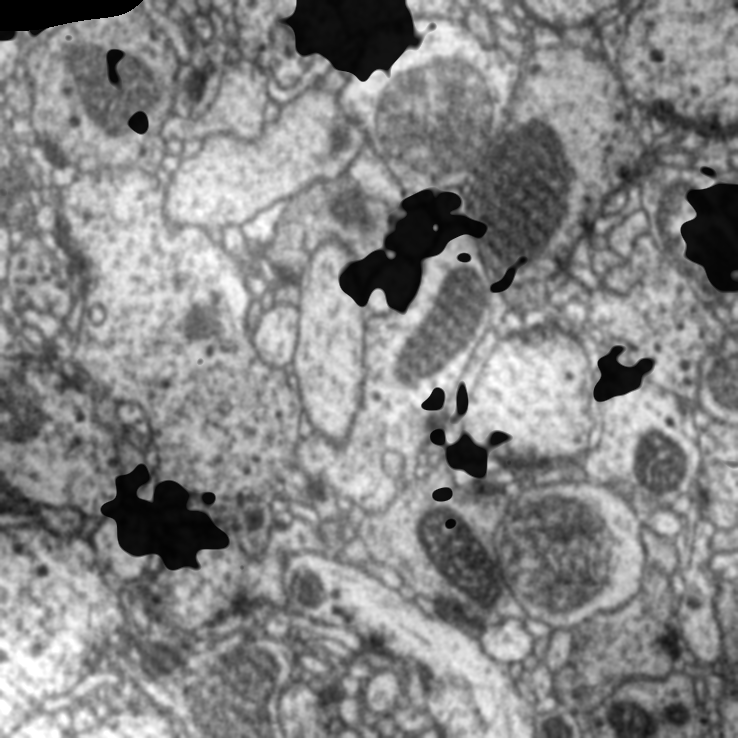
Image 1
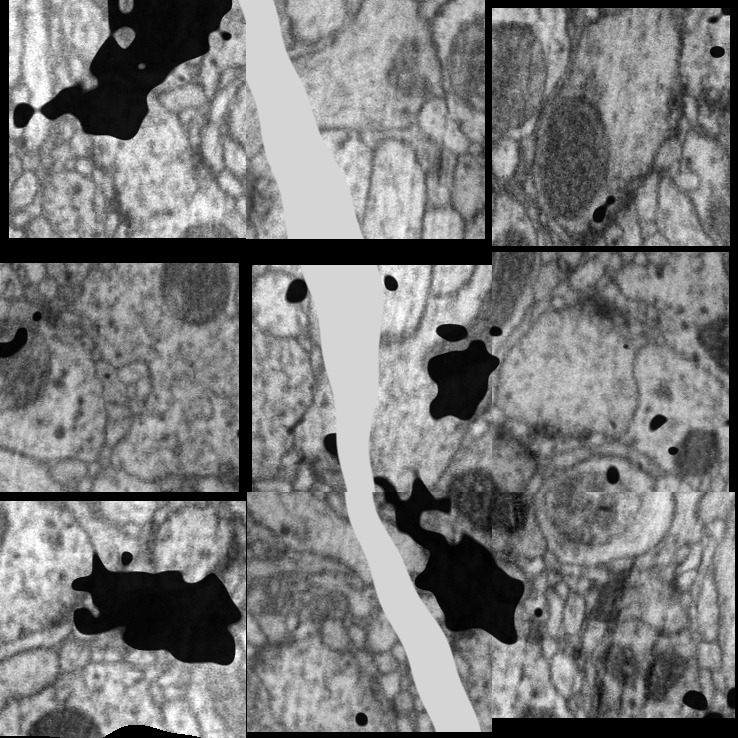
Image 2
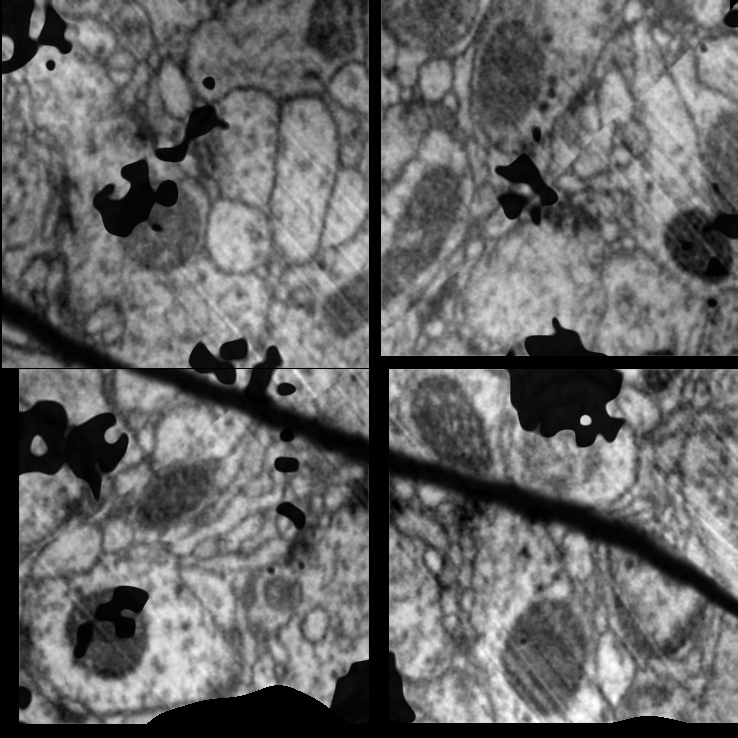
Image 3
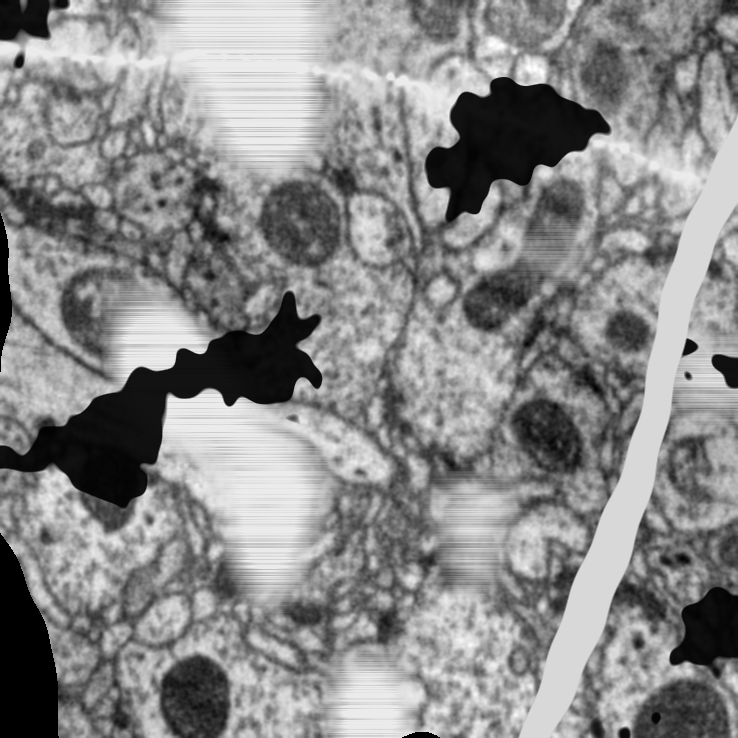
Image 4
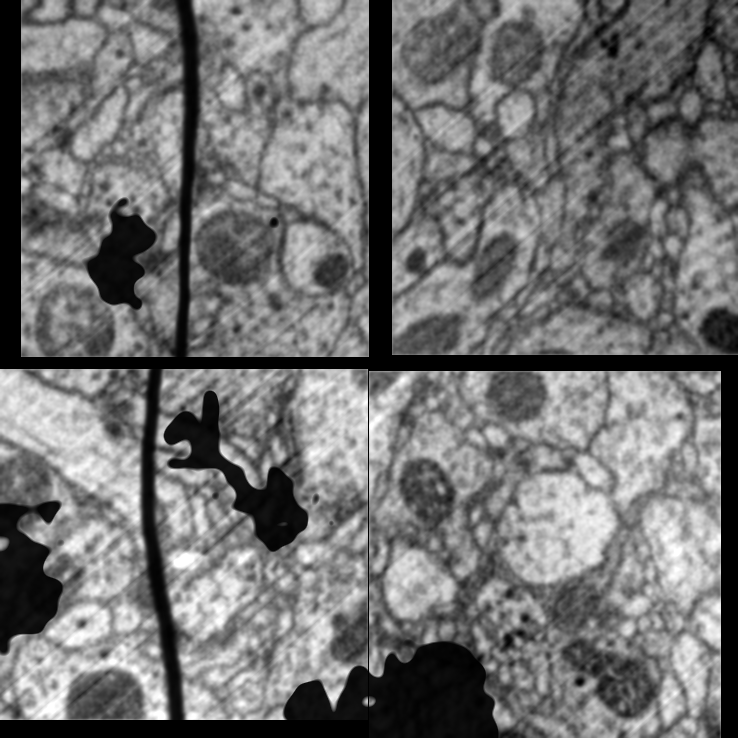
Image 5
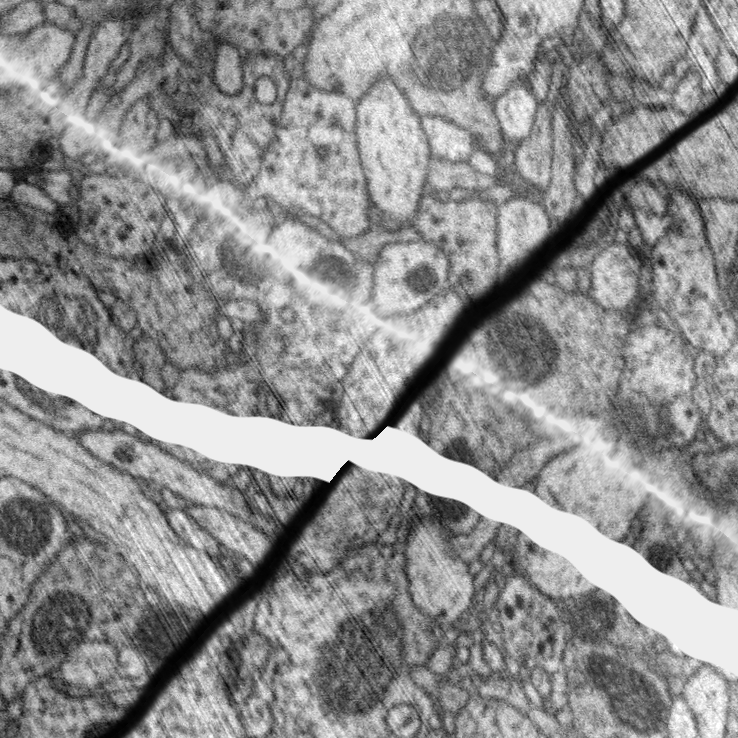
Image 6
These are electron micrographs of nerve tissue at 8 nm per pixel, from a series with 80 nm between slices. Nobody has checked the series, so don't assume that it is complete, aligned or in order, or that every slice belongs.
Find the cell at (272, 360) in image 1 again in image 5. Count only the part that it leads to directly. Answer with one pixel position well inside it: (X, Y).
(316, 262)

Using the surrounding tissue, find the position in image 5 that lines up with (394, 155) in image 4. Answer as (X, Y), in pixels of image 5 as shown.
(345, 191)

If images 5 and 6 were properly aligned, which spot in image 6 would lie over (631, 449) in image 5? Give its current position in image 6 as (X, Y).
(645, 414)

